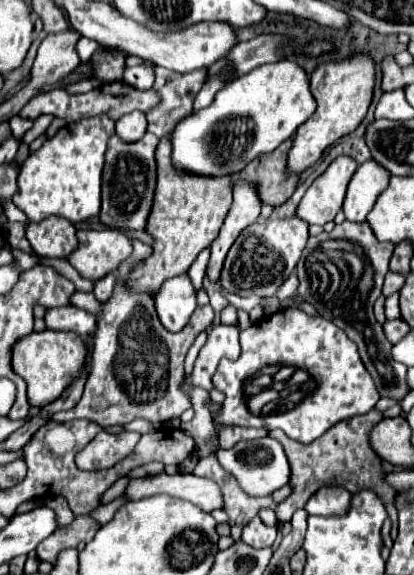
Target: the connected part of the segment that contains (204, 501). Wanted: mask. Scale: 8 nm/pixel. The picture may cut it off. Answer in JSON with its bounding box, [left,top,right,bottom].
[126,475,224,511]

